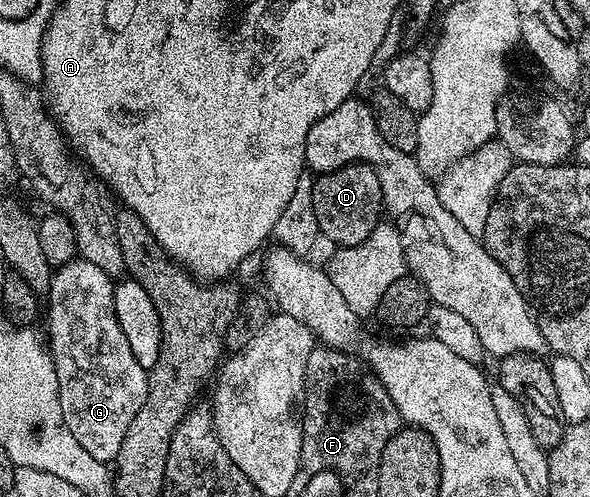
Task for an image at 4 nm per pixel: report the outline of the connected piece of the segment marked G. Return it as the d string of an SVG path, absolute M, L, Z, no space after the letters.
M77 256L64 266L55 267L52 282L46 291L46 297L48 297L48 302L46 298L48 334L52 337L50 353L58 376L58 392L60 393L64 422L68 425L68 430L74 436L74 440L78 440L78 444L82 444L82 448L86 448L86 452L90 452L90 456L94 456L94 460L105 464L111 463L118 456L118 452L122 448L122 440L126 436L126 428L130 428L130 420L134 420L134 416L138 416L138 408L142 408L142 404L148 399L148 371L142 368L142 364L138 364L138 360L134 358L134 352L130 352L126 332L122 332L122 328L118 324L118 316L114 312L114 300L112 299L113 289L114 282L109 274L102 272L102 268L98 268L98 264L90 264L84 258Z

